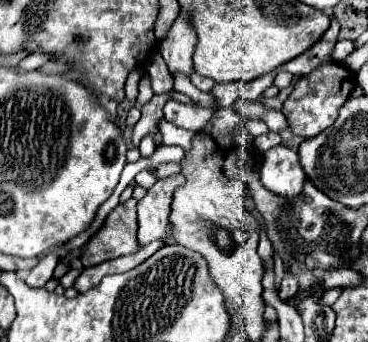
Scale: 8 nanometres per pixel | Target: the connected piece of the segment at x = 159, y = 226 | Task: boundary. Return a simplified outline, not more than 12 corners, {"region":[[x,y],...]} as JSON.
{"region":[[185,177],[157,179],[137,203],[139,243],[167,237],[173,191]]}

